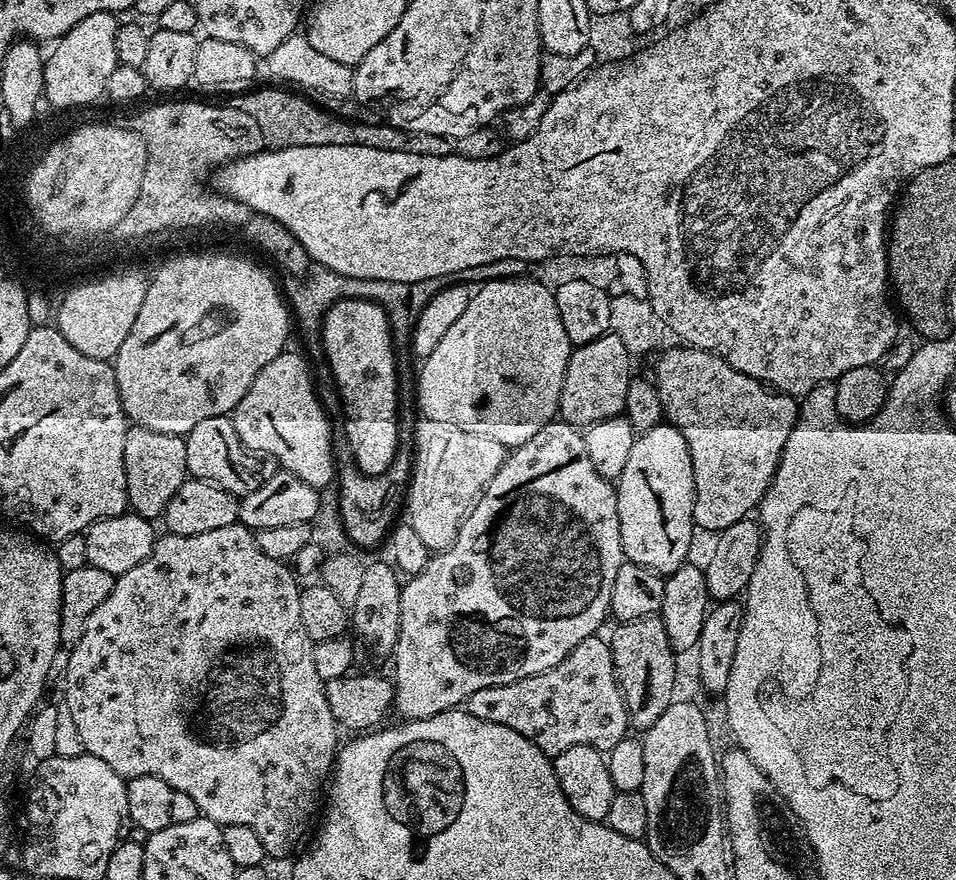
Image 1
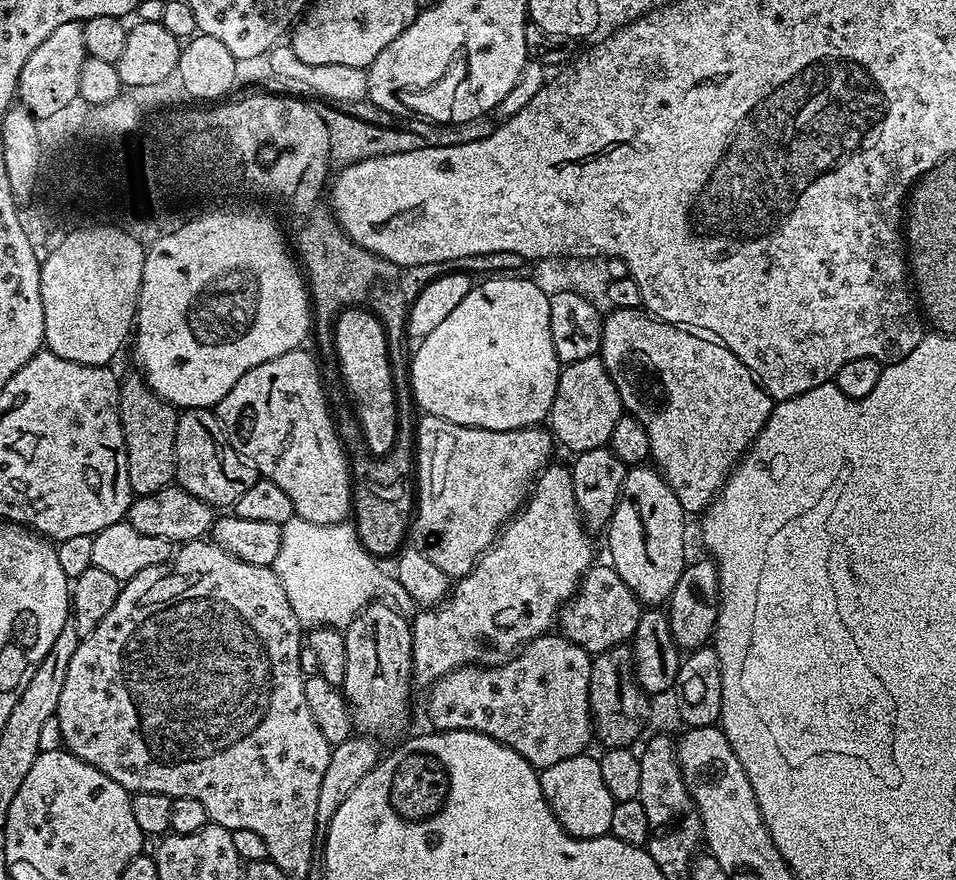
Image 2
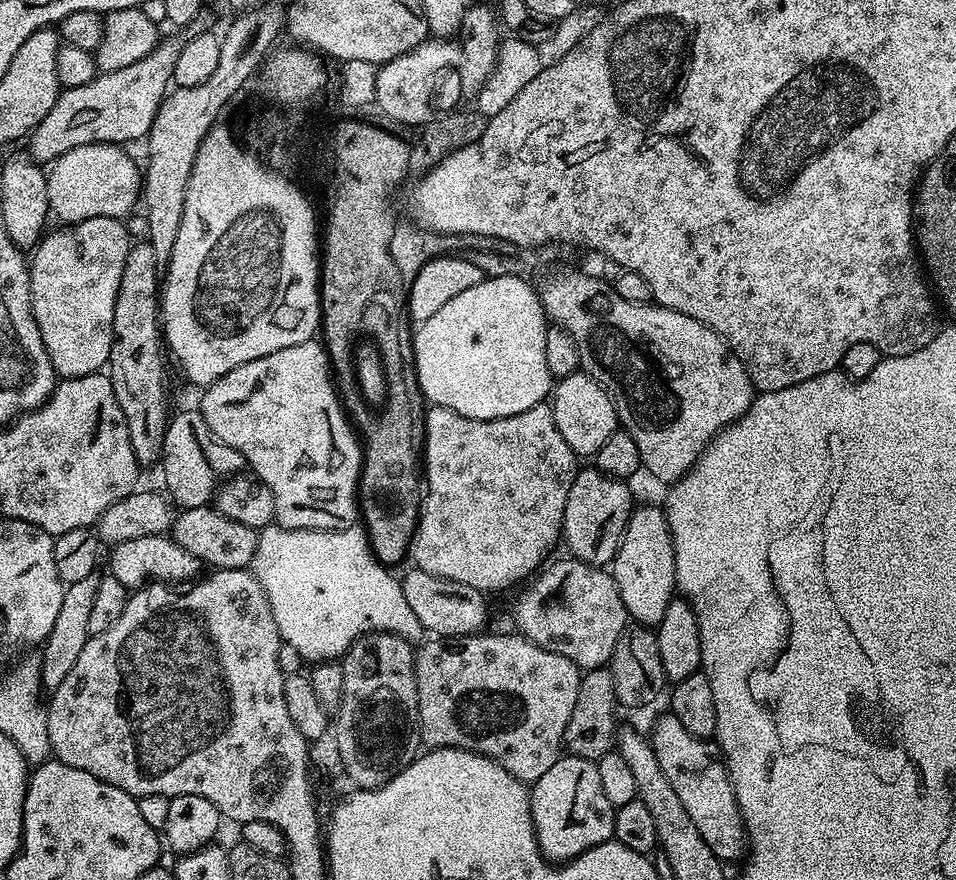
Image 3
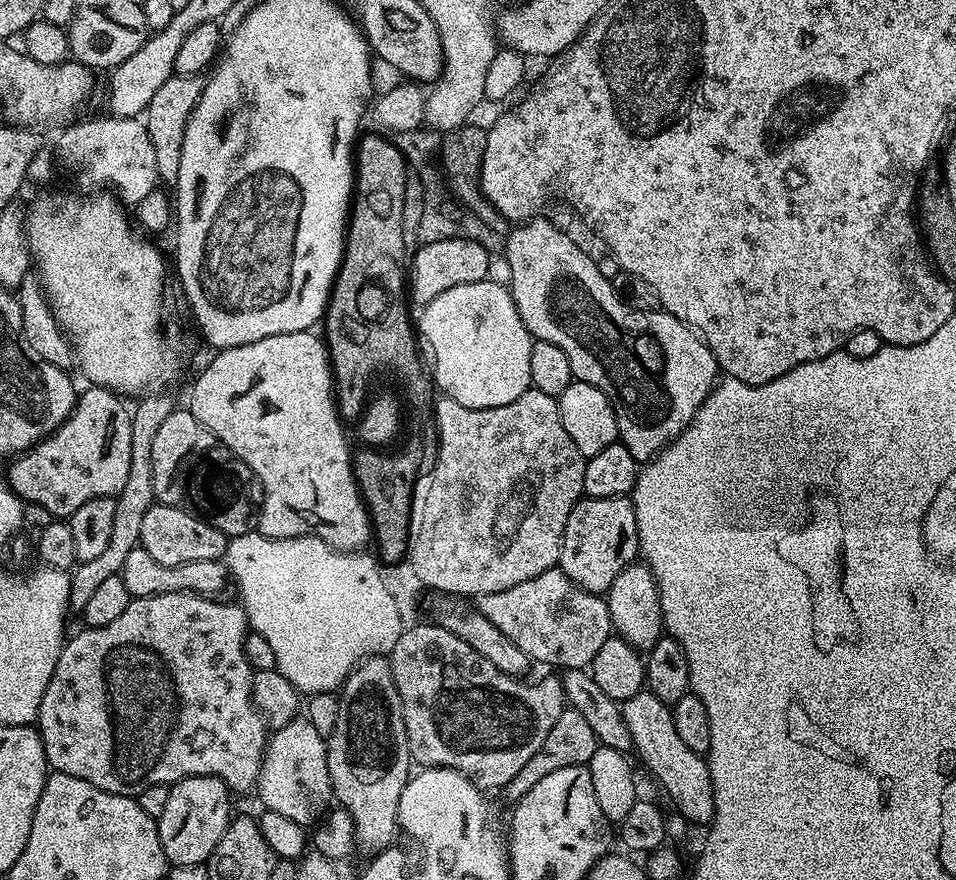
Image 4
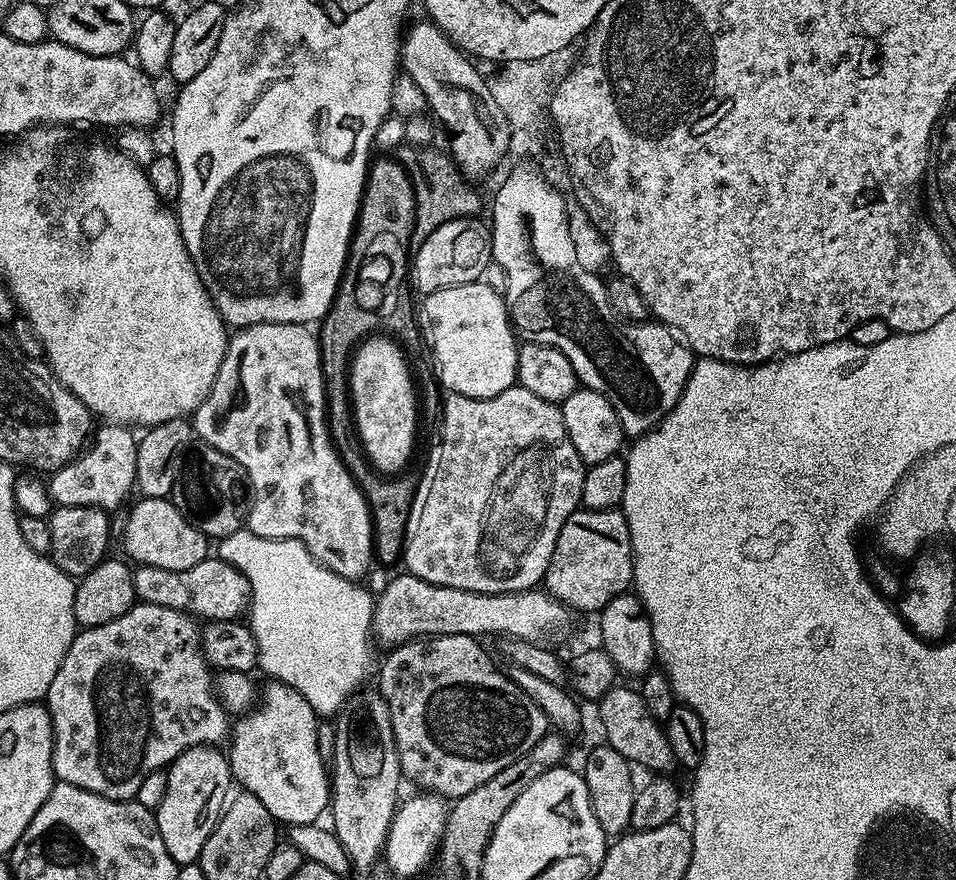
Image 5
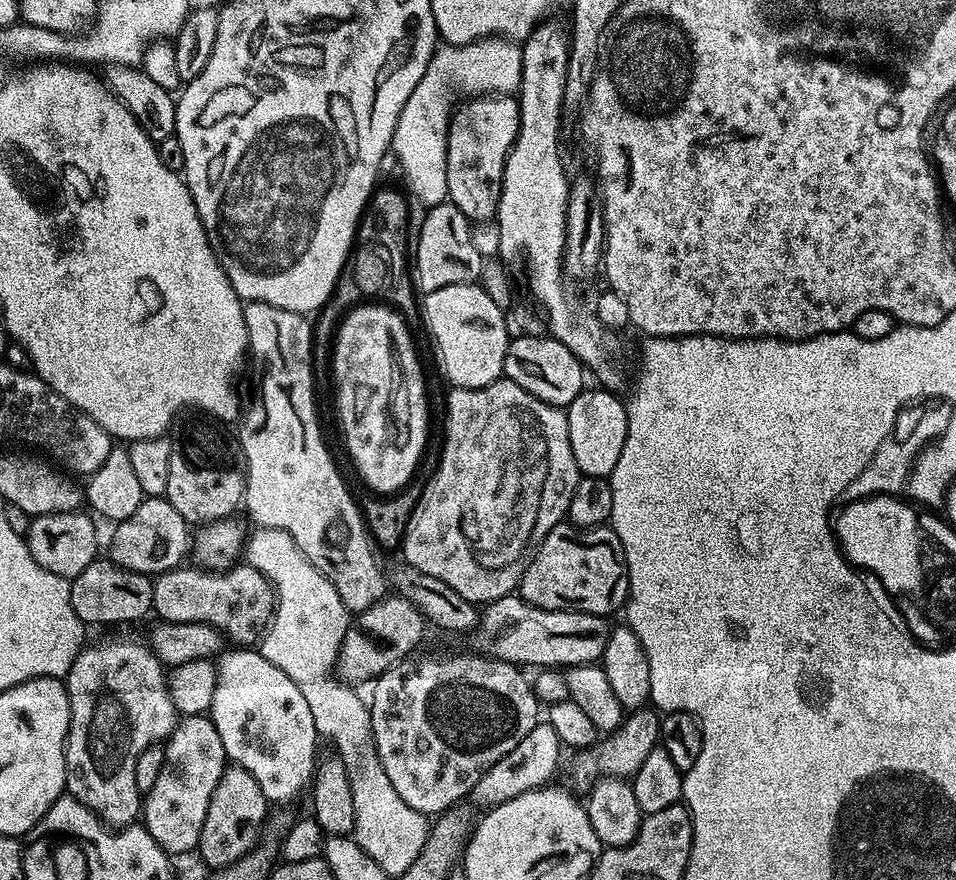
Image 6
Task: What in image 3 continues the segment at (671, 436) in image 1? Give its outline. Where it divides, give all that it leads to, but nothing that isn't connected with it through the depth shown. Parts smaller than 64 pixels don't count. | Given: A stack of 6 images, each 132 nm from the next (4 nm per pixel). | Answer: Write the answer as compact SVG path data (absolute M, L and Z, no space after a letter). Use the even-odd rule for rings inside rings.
M648 504L645 508L633 507L632 516L628 520L626 530L620 535L620 545L613 558L610 571L618 586L618 594L622 594L622 606L626 606L629 617L635 623L655 626L662 622L662 614L670 606L676 587L676 571L674 570L674 546L672 535L668 529L668 519L664 516L663 507Z

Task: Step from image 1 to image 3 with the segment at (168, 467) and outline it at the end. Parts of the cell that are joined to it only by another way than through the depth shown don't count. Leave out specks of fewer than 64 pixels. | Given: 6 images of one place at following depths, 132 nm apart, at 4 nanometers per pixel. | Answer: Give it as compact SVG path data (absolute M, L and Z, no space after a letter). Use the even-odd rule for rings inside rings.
M136 242L129 247L126 254L126 267L122 270L122 282L118 288L118 298L114 304L114 330L112 331L112 345L110 346L110 358L106 365L106 375L108 380L114 386L114 398L118 398L118 406L122 410L122 418L126 418L126 430L130 434L130 446L134 450L134 458L137 465L161 463L164 454L164 439L166 438L166 430L170 419L170 411L168 412L168 376L164 373L164 356L166 360L166 352L162 347L162 325L160 322L160 298L159 291L162 283L162 266L158 262L158 258L154 258L154 246L150 246L146 242Z

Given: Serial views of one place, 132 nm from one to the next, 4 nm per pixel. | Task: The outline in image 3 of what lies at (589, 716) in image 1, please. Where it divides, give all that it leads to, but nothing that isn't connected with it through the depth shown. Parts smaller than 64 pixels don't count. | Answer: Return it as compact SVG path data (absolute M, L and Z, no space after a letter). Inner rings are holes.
M477 634L475 636L458 636L455 638L432 638L429 644L421 643L416 652L416 685L418 686L418 714L420 715L420 738L429 749L434 748L461 748L482 754L498 766L510 770L514 778L518 778L526 786L536 783L554 762L558 762L565 751L564 735L566 726L570 722L570 714L574 711L574 702L578 702L578 690L582 669L570 658L562 658L562 654L554 654L534 642L530 642L523 634L516 636L488 636L489 634Z

